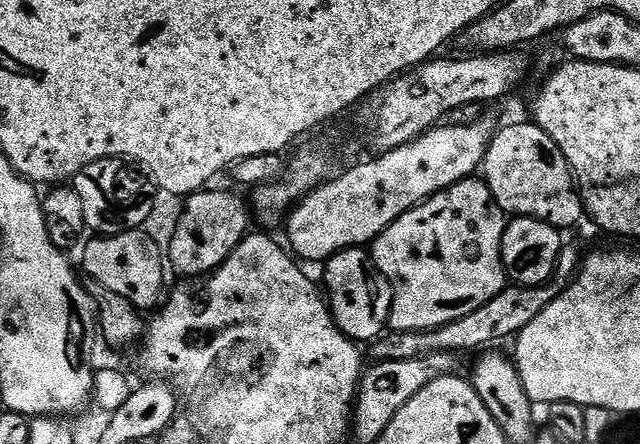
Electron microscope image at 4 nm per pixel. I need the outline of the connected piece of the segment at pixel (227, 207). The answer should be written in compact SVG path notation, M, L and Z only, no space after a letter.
M204 188L197 194L192 194L186 199L183 206L183 215L179 218L179 223L175 226L175 231L171 234L171 254L169 250L169 266L179 274L184 274L184 279L195 280L198 274L202 276L210 275L218 270L220 264L233 253L235 247L247 237L249 227L247 227L247 214L249 218L249 206L235 194L230 194L227 190L211 190L215 188Z

